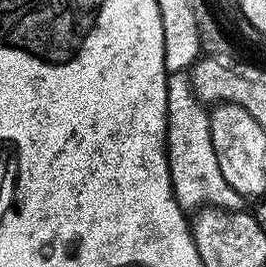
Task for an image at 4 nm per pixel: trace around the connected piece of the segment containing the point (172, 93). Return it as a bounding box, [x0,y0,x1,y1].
[166,71,245,212]

